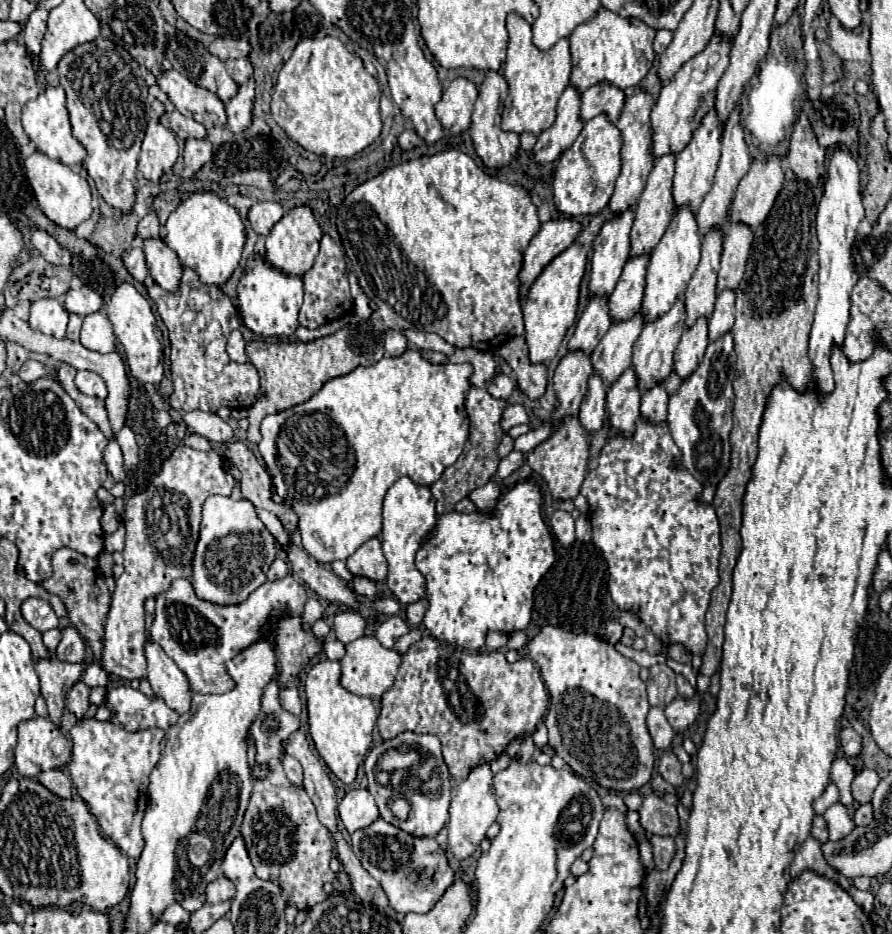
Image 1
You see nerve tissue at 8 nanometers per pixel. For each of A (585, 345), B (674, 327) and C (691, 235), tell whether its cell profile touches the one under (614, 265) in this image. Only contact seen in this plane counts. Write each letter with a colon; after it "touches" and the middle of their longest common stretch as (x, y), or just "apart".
A: touches (599, 295)
B: apart
C: apart

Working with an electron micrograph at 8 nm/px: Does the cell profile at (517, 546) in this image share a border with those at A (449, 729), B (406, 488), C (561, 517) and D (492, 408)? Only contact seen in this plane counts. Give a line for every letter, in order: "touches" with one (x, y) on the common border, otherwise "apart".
A: touches (454, 644)
B: touches (419, 569)
C: touches (550, 531)
D: touches (447, 513)

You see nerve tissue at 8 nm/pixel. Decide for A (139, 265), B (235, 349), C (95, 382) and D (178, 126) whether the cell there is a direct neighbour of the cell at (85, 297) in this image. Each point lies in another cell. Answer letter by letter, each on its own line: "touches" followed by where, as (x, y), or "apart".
A: apart
B: apart
C: apart
D: apart

